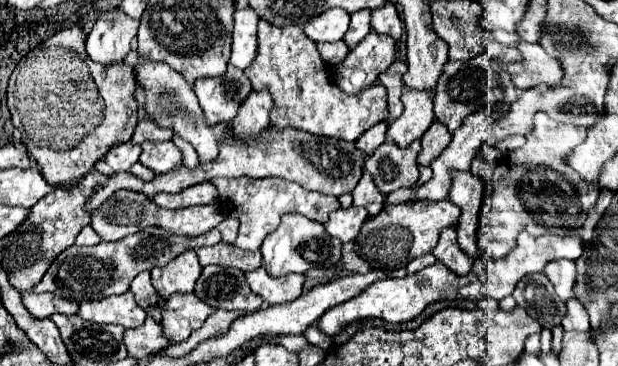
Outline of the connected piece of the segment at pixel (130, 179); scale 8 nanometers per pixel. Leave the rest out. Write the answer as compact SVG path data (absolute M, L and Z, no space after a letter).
M284 129L284 131L264 131L260 139L256 139L250 147L246 147L242 141L234 139L232 145L222 145L220 155L216 161L208 165L198 165L196 169L186 169L178 167L166 175L156 175L152 181L140 181L132 173L114 173L106 187L96 189L86 203L86 209L96 209L100 203L108 201L118 189L130 189L130 191L140 191L146 197L156 195L158 191L166 193L178 193L184 187L204 183L216 177L238 177L238 175L250 175L250 177L282 177L288 181L294 181L302 185L304 189L310 191L320 191L324 195L334 195L340 197L344 193L352 193L356 183L360 181L360 175L364 171L364 163L368 159L368 153L360 151L356 147L356 141L342 141L342 139L328 139L328 137L316 137L306 131L294 131L294 129Z

